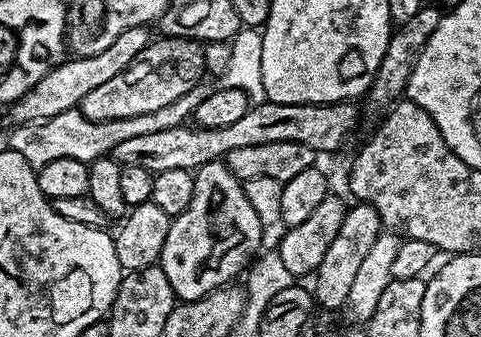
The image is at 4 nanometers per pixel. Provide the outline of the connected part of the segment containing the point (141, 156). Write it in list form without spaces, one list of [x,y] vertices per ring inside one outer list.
[[[269,100],[251,105],[240,120],[228,128],[195,128],[190,124],[173,126],[164,132],[148,132],[148,136],[132,136],[124,144],[116,144],[112,157],[121,166],[148,168],[154,175],[171,168],[196,171],[204,164],[219,161],[225,154],[240,148],[275,146],[281,142],[308,144],[316,152],[338,150],[358,122],[358,110],[353,101],[305,102],[304,104],[276,104]]]

